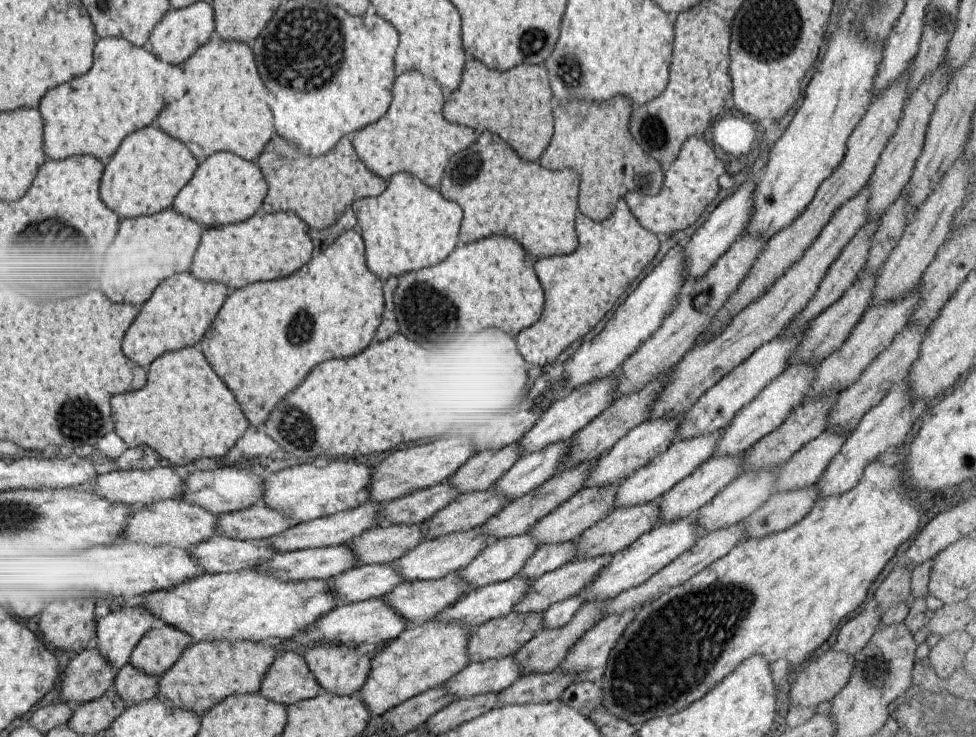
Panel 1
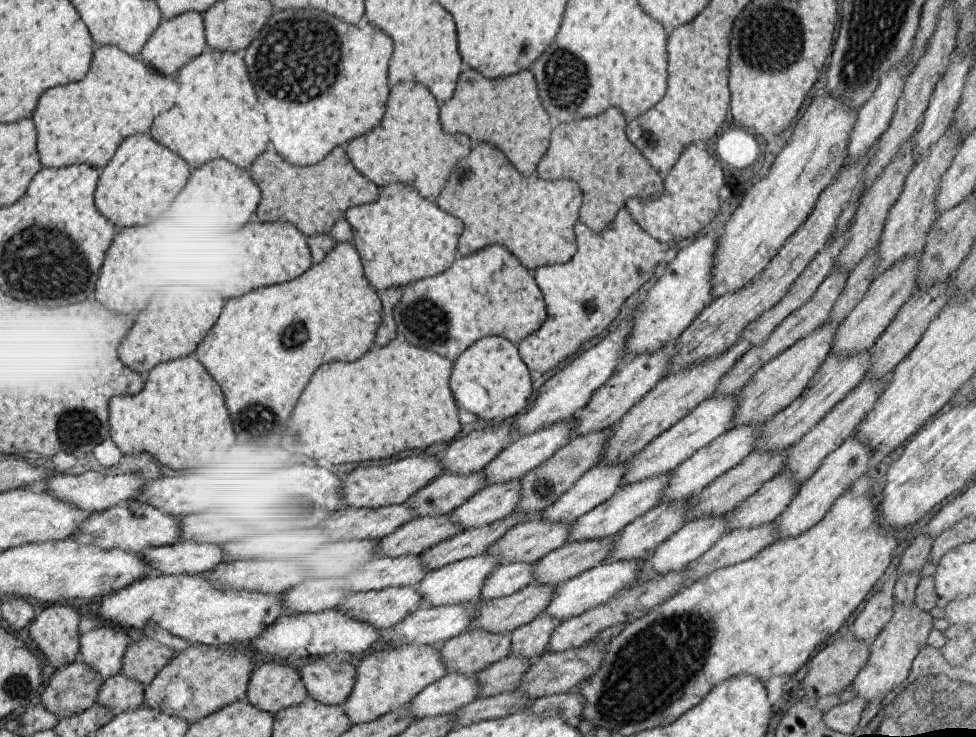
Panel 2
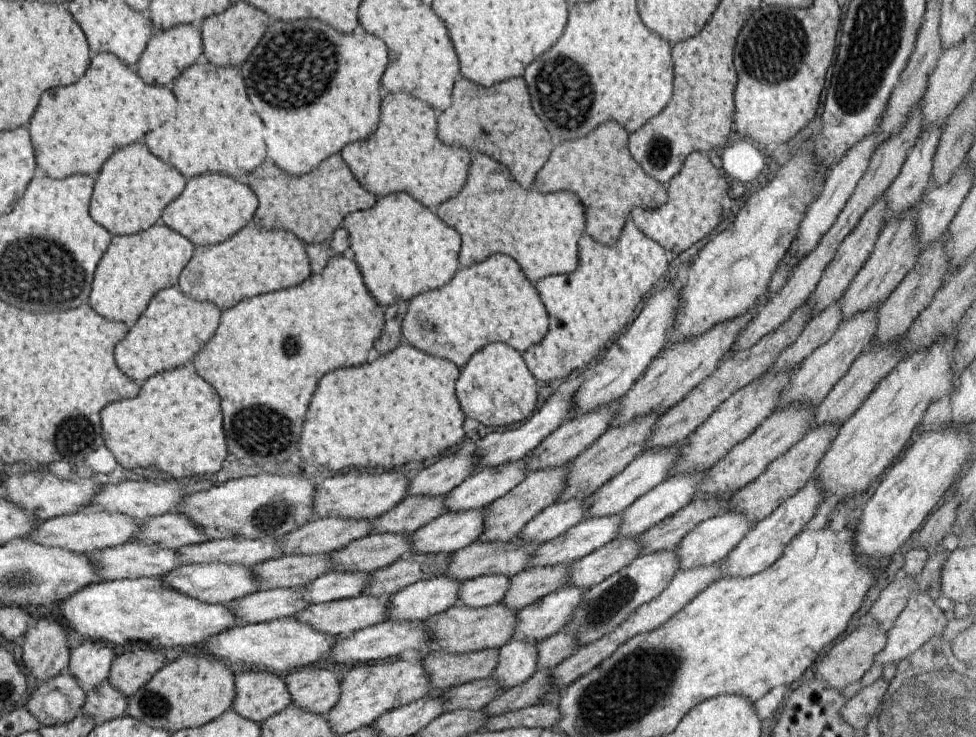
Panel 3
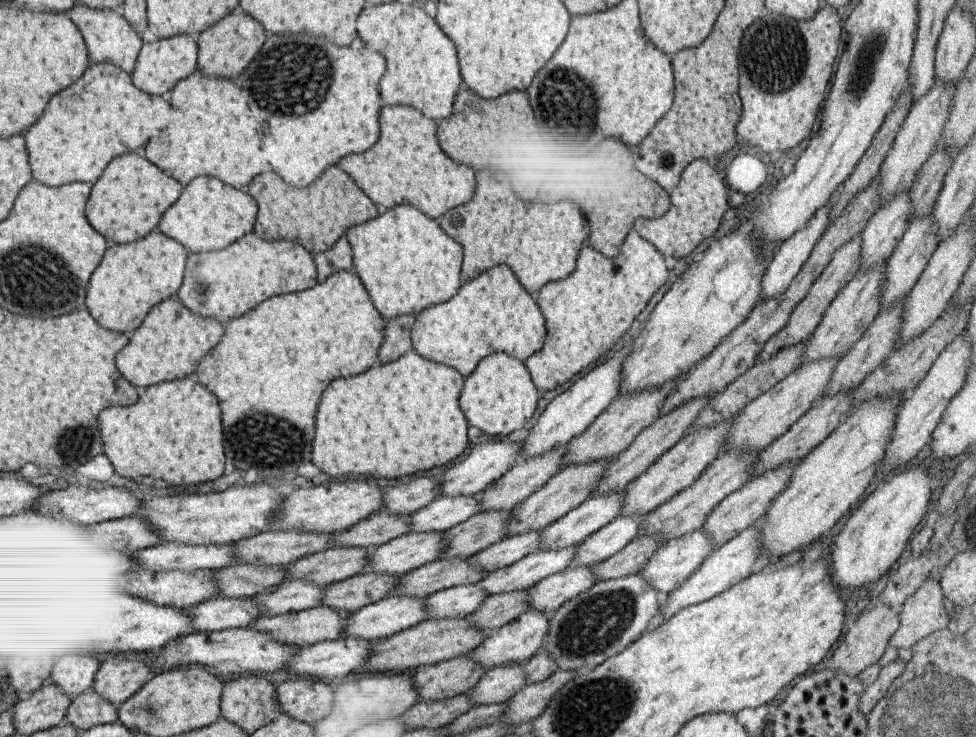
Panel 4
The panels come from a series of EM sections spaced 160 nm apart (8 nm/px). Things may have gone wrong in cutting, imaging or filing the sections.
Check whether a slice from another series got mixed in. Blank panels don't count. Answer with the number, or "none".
none

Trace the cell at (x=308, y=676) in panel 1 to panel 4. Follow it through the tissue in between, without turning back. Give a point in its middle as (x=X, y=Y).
(x=251, y=703)

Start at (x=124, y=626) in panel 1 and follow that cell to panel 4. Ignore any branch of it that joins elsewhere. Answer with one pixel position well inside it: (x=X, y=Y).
(x=75, y=673)

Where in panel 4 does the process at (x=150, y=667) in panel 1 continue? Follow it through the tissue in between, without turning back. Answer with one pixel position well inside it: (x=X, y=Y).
(x=117, y=680)

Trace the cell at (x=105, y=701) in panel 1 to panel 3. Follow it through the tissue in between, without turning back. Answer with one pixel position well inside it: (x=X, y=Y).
(x=71, y=734)

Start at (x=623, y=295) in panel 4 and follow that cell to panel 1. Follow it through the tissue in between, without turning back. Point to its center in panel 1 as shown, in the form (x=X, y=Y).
(x=578, y=290)

